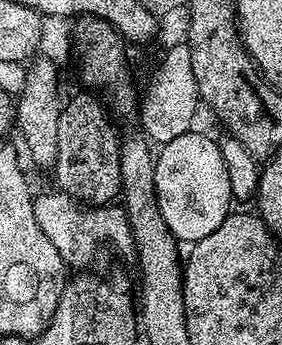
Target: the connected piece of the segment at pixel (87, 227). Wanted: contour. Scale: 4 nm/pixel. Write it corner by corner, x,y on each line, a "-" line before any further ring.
63,192
56,194
37,193
32,200
34,220
38,220
38,228
46,232
50,244
58,248
58,256
62,256
65,267
73,271
84,272
104,249
109,246
116,254
131,259
134,254
132,229
128,223
128,214
123,205
89,206
81,204

